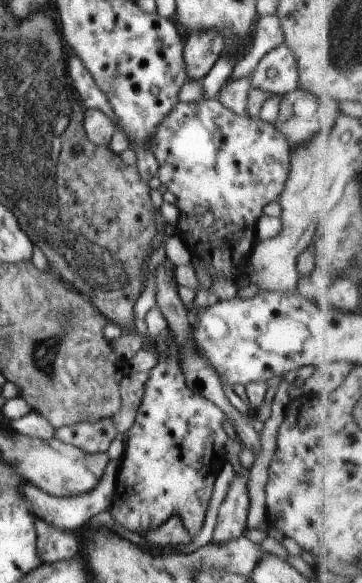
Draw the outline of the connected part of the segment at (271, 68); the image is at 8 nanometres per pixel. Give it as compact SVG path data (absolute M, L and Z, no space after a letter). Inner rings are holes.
M285 44L265 54L251 76L251 89L281 94L283 97L298 88L299 84L296 58Z

